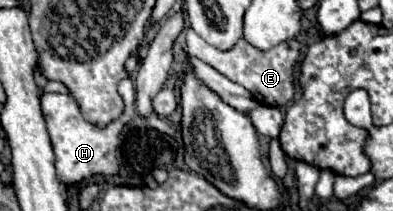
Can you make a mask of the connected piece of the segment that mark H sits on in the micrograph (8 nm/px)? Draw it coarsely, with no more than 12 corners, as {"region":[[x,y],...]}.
{"region":[[121,80],[125,112],[89,126],[69,94],[41,94],[57,178],[75,186],[119,172],[123,126],[135,88]]}

